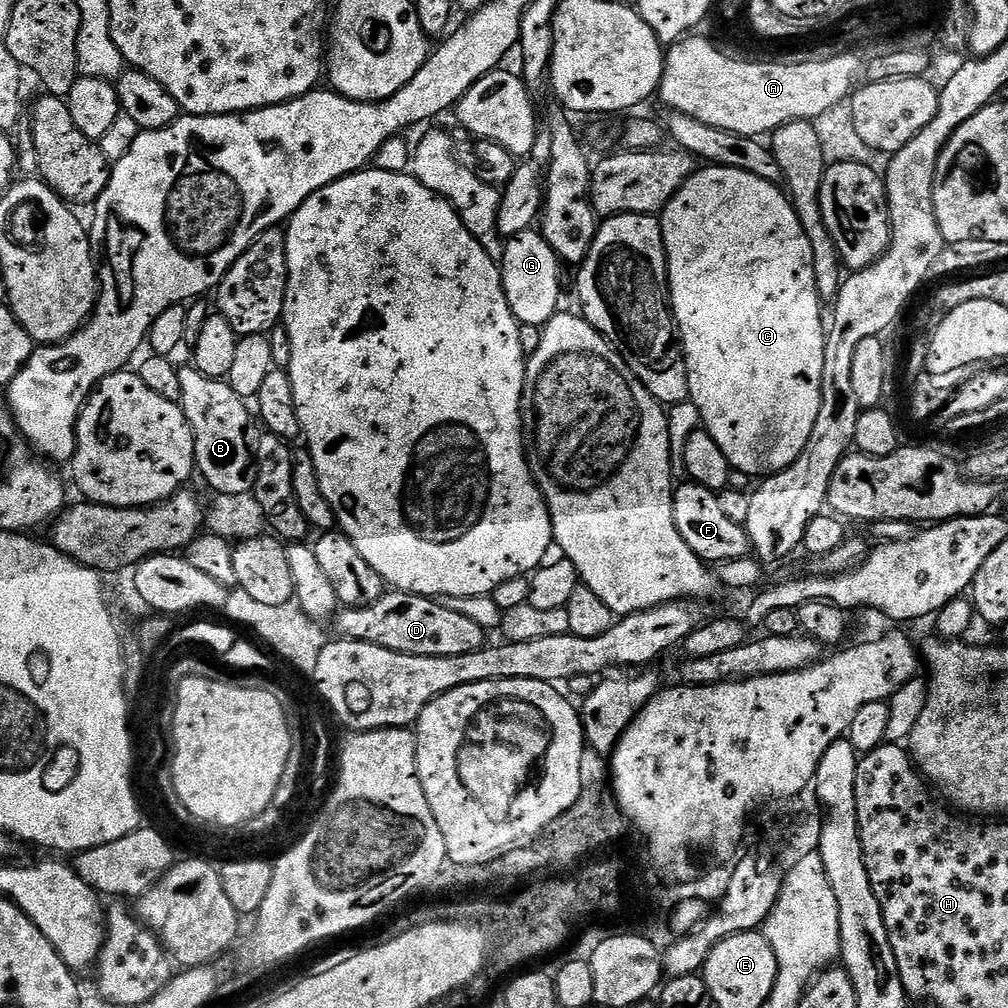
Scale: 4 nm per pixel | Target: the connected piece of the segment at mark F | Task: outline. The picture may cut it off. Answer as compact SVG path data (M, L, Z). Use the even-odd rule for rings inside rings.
M691 482L681 483L672 494L674 522L678 526L678 534L694 550L699 560L705 562L723 562L742 558L752 552L752 543L748 540L745 525L734 522L718 507L718 495L706 486ZM680 485L681 488L680 488Z

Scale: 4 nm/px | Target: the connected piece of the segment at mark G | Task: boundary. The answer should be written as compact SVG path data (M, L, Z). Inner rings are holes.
M529 230L522 234L514 234L513 236L507 237L503 247L504 255L498 261L500 277L504 283L506 302L510 302L510 310L514 314L514 318L520 321L521 324L529 324L530 326L543 326L547 324L561 307L560 268L562 268L562 261L560 257L547 244L544 235L541 235L536 230Z

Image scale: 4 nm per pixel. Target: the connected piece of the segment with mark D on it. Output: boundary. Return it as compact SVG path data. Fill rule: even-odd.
M385 591L378 602L365 608L341 607L335 613L337 637L346 640L361 640L415 656L457 656L470 654L485 647L486 630L478 622L470 622L466 614L453 614L438 606L435 598L415 596L409 592Z

